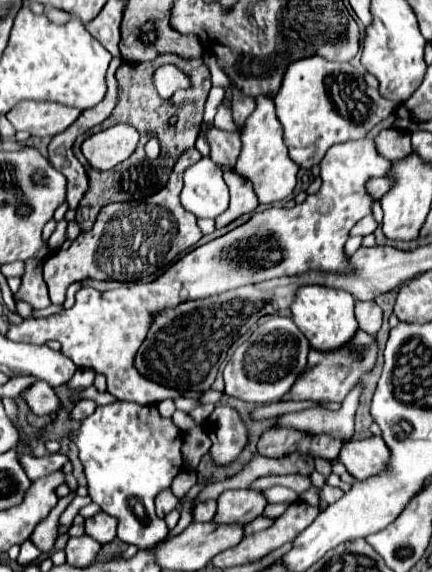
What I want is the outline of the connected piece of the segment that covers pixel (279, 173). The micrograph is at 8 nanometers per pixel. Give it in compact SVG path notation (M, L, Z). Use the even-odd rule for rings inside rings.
M257 95L255 97L255 111L247 117L243 131L241 131L241 155L237 159L235 171L241 173L243 177L247 177L253 187L255 193L259 197L259 203L269 205L275 201L281 201L285 197L289 197L295 189L297 183L297 163L289 157L287 147L283 143L283 133L281 133L281 123L275 117L275 105L273 105L273 95Z

